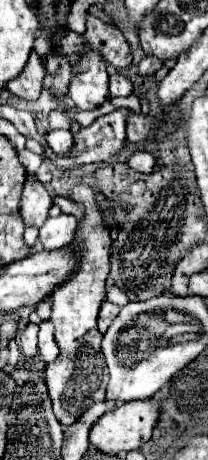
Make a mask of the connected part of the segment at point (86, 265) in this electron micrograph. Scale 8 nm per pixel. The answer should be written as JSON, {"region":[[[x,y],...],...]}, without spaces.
{"region":[[[75,183],[69,187],[69,199],[85,209],[79,219],[75,239],[67,245],[77,257],[77,267],[71,277],[63,281],[51,293],[51,323],[55,327],[55,343],[59,345],[59,357],[45,369],[45,385],[53,403],[53,413],[61,425],[71,425],[99,399],[105,399],[105,387],[109,381],[105,357],[101,353],[103,335],[97,329],[97,315],[105,299],[105,279],[109,273],[109,247],[111,235],[109,225],[105,225],[103,211],[97,201],[93,187],[85,183]]]}

